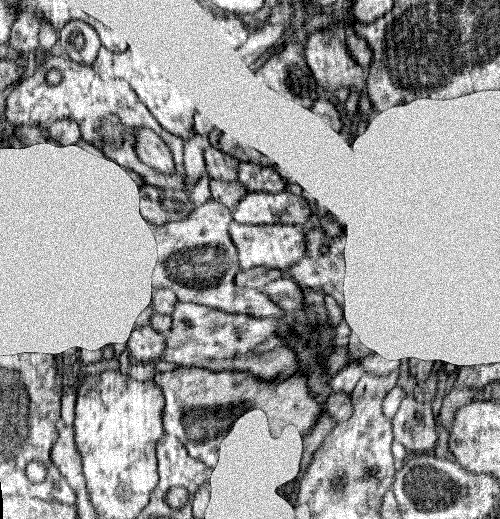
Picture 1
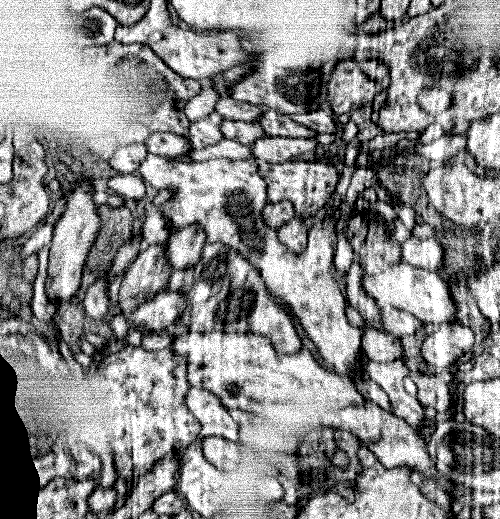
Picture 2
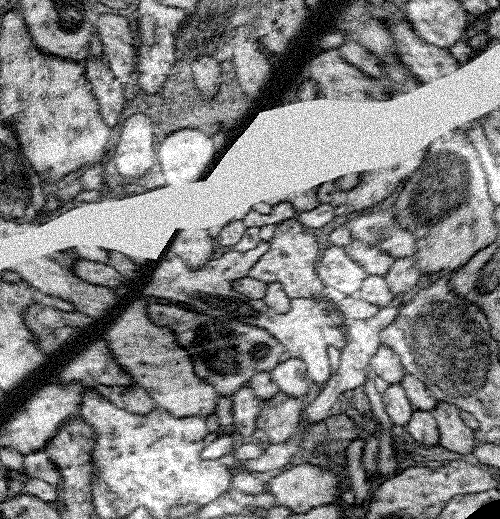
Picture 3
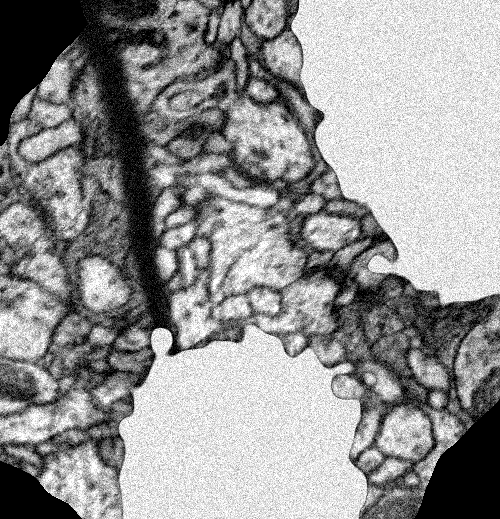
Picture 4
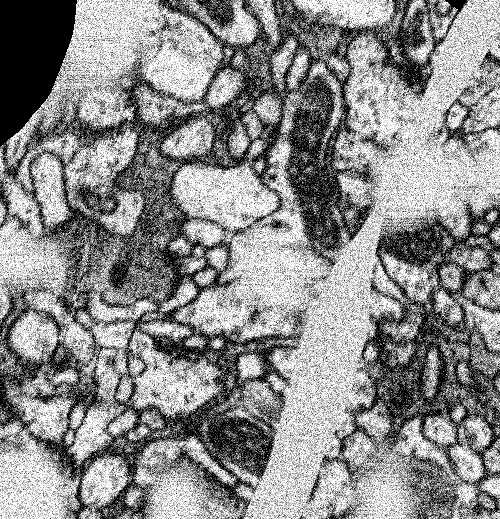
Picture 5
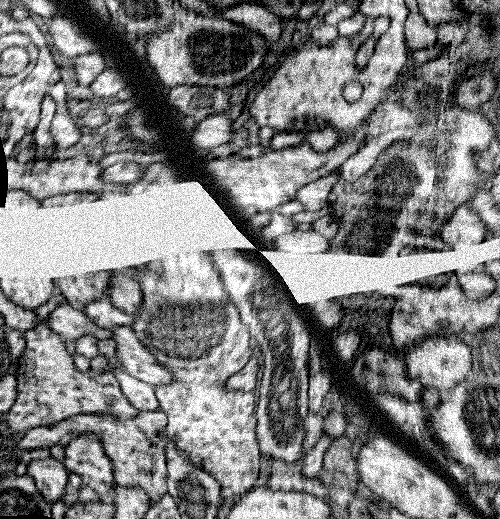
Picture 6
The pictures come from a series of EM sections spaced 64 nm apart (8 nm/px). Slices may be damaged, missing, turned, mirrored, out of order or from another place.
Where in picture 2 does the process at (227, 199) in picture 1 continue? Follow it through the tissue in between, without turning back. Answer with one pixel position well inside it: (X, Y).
(241, 132)

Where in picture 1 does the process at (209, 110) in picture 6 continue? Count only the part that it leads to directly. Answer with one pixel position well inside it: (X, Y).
(323, 113)

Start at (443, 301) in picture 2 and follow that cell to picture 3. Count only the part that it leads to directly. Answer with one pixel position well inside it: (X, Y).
(190, 172)

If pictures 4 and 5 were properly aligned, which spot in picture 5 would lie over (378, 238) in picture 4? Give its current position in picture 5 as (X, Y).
(382, 409)

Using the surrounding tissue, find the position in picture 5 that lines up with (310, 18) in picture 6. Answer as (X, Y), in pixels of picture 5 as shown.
(167, 442)

